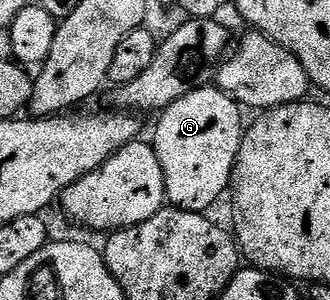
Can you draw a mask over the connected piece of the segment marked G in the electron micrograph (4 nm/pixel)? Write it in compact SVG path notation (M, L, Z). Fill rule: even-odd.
M219 86L197 87L186 97L159 112L156 132L150 136L162 165L167 202L184 211L207 212L229 190L245 128L240 126L241 106Z

